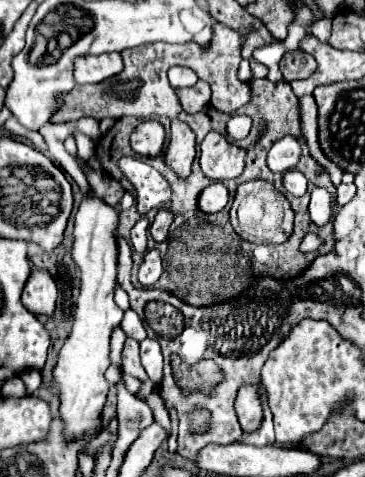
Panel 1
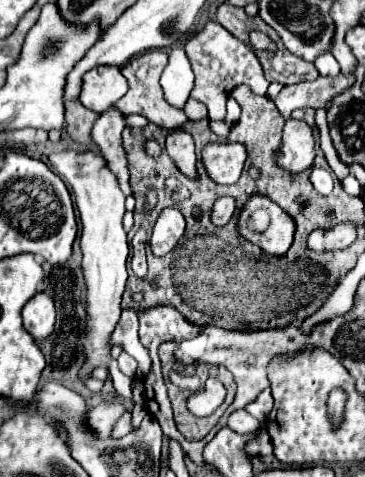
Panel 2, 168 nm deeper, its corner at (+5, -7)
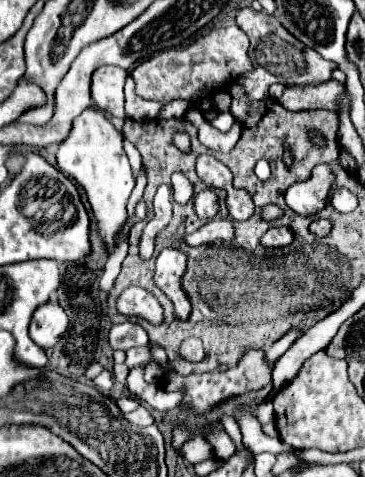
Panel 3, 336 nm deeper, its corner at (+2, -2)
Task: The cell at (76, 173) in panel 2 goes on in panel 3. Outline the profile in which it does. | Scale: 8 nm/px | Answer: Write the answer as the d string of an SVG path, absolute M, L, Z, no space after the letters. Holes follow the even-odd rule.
M89 106L73 122L71 134L59 144L57 154L55 154L59 170L63 174L67 174L67 178L71 178L79 186L83 186L85 196L91 204L91 212L97 222L97 234L103 240L103 246L107 252L113 252L115 238L129 218L127 200L135 186L135 182L131 178L131 166L123 152L121 140L123 140L123 134L117 132L115 126L101 112L95 110L95 106Z

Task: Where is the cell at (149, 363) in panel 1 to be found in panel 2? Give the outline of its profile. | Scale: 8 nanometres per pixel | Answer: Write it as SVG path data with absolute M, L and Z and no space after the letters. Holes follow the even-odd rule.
M132 309L122 311L120 321L112 333L110 345L122 345L122 349L138 361L136 375L140 379L144 379L148 375L148 369L150 369L150 355L146 353L146 349L142 347L142 343L138 339L138 325L140 325L138 315Z

